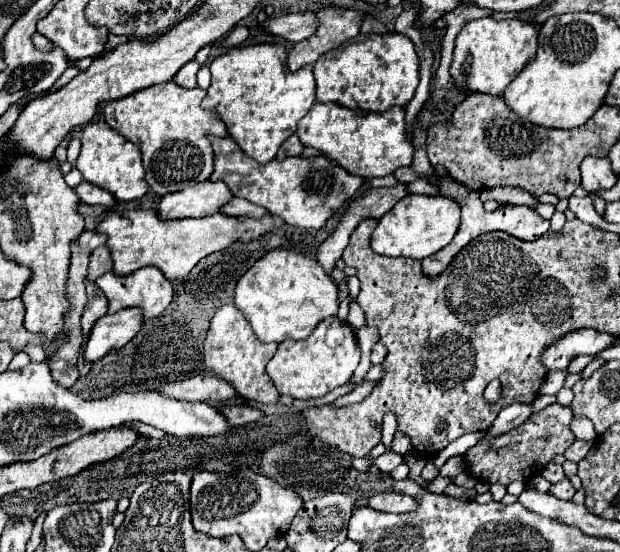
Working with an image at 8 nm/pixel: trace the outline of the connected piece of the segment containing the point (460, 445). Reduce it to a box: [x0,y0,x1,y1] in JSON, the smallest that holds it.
[434,430,484,468]

